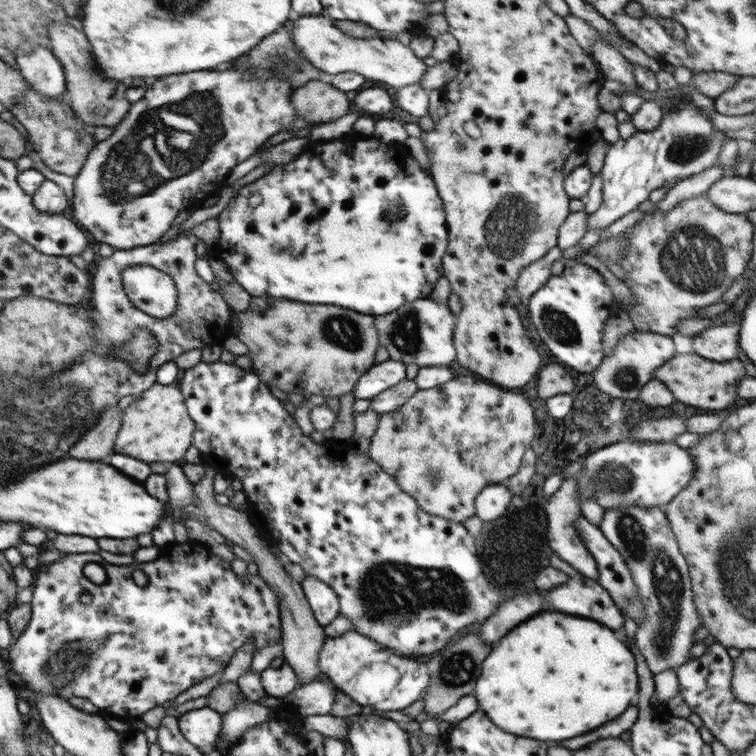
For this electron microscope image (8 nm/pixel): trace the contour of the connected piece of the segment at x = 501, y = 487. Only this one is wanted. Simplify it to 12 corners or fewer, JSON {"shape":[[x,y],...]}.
{"shape":[[505,484],[488,486],[475,498],[475,516],[496,520],[514,502]]}

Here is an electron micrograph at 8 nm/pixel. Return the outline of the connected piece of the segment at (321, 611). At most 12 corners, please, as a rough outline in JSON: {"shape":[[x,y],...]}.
{"shape":[[313,576],[301,582],[324,627],[339,615],[335,590]]}

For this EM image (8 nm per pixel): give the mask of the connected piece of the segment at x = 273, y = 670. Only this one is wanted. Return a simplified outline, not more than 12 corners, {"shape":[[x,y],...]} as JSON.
{"shape":[[282,655],[260,675],[278,700],[298,688],[296,673]]}

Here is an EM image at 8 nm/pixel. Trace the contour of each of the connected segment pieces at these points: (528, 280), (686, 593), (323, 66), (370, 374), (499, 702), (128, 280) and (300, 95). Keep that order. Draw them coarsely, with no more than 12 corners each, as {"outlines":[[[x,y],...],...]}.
{"outlines":[[[562,250],[529,265],[516,281],[520,302],[526,302],[550,278],[550,268]],[[614,507],[600,528],[640,598],[653,675],[693,657],[703,626],[664,507]],[[323,14],[291,35],[328,74],[356,72],[394,89],[427,66],[398,39],[352,38]],[[391,359],[372,366],[353,391],[372,399],[406,379],[403,363]],[[540,612],[484,660],[496,726],[582,736],[638,692],[610,627]],[[130,267],[130,300],[156,318],[178,308],[174,277],[159,268]],[[308,81],[291,94],[306,124],[350,112],[344,91]]]}

